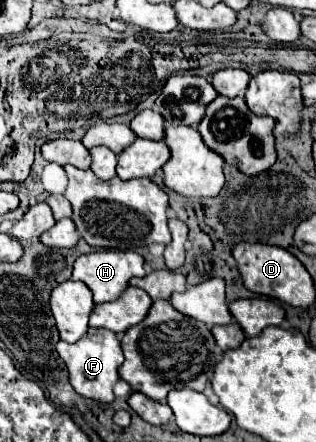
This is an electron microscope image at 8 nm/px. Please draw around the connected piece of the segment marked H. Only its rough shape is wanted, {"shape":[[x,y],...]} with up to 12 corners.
{"shape":[[131,250],[81,254],[73,280],[95,304],[119,298],[145,276],[145,258]]}

